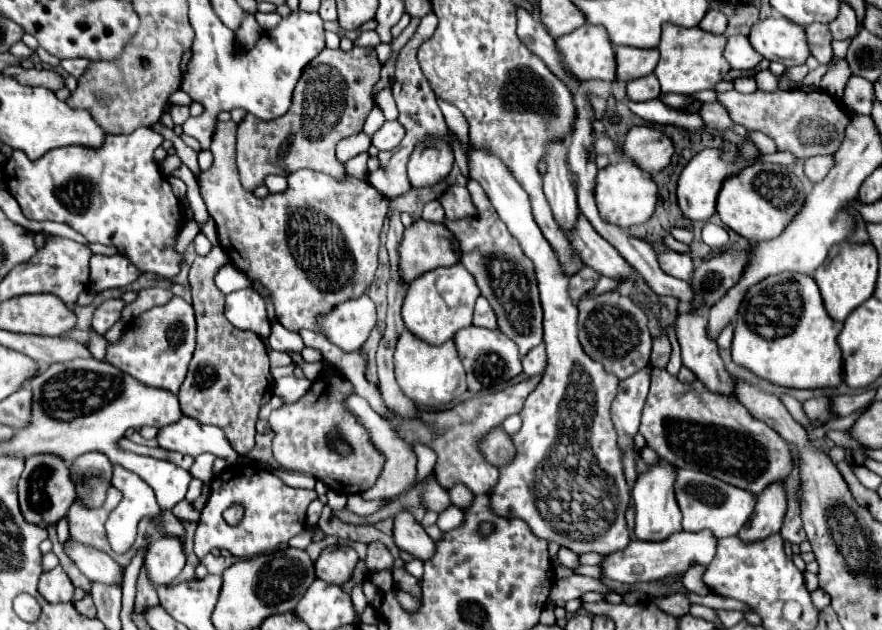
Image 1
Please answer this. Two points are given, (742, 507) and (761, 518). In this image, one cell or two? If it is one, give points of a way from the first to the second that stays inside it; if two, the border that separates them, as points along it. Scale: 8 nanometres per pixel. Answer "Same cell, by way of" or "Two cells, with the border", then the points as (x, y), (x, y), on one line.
Two cells, with the border (737, 536), (740, 529), (744, 528), (744, 525), (747, 524), (752, 513), (755, 511), (757, 496)

